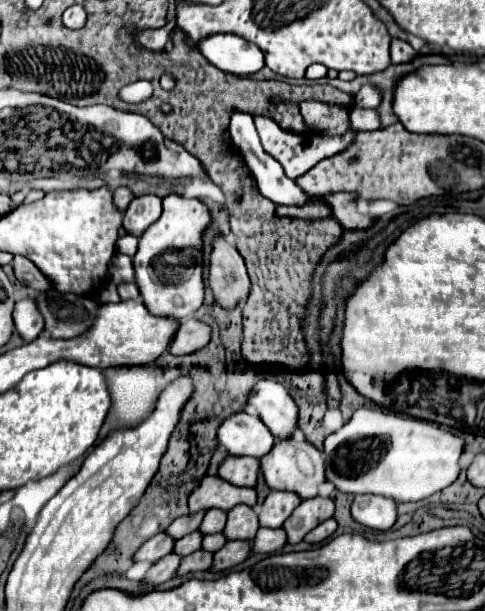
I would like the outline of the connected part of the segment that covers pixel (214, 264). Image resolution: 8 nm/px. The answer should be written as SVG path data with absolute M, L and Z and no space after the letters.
M213 239L209 283L223 309L233 309L249 295L249 277L243 257L225 239Z

